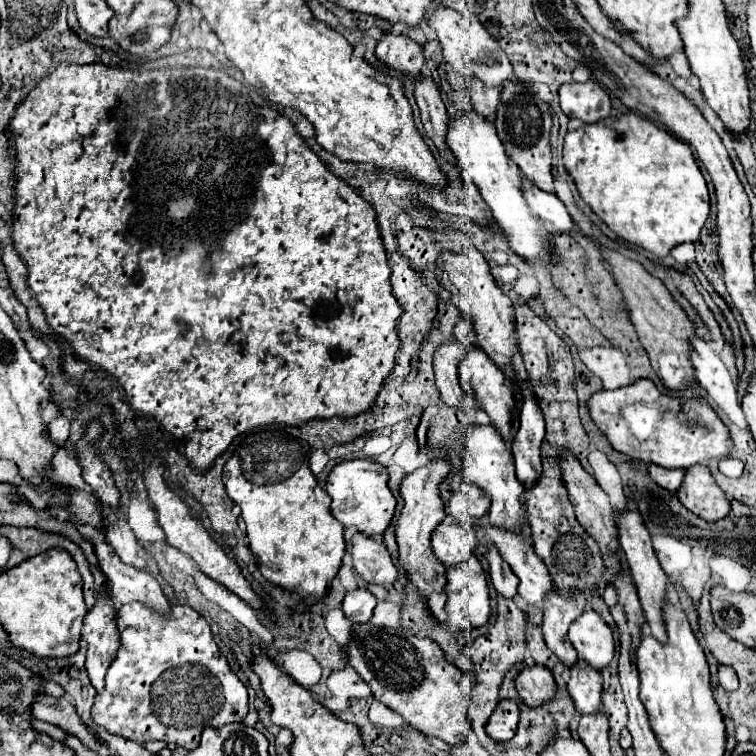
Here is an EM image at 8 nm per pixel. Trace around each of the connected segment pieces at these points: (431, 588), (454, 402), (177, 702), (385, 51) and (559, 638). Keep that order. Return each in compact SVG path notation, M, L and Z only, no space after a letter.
M437 459L413 471L401 483L401 497L405 505L401 509L395 529L395 539L399 545L399 563L403 565L411 583L419 589L423 599L429 599L429 593L443 593L447 583L443 563L439 563L439 559L431 553L431 533L445 519L445 507L439 499L439 483L445 479L449 469L451 465L445 459Z
M449 339L435 353L435 381L441 401L457 409L462 409L463 399L467 397L459 383L459 363L463 355L465 347L457 339Z
M129 603L119 609L117 623L121 629L121 647L107 671L105 689L95 695L91 707L91 717L97 725L141 745L147 741L165 741L191 751L199 745L203 727L223 727L233 721L243 721L247 715L247 689L231 671L207 621L195 609L171 603L169 613L161 615L143 603Z
M385 33L379 39L375 47L375 55L391 69L399 69L409 77L419 75L425 63L419 43L415 43L405 35L393 35L393 33Z
M555 587L551 595L547 595L543 605L543 635L547 647L567 665L571 667L577 661L575 647L567 639L569 625L583 613L587 599L583 595L575 595L577 599L563 599L563 595L555 595Z

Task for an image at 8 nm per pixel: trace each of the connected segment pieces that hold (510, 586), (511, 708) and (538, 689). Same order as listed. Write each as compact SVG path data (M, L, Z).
M489 547L487 561L489 561L489 573L491 573L491 583L495 591L505 599L513 599L517 595L517 579L511 567L499 557L495 547Z
M501 699L493 715L489 717L485 731L495 741L509 741L517 731L517 721L519 721L519 707L515 699Z
M543 665L525 667L519 673L515 687L517 687L521 701L527 707L541 707L543 703L549 703L555 697L555 691L557 691L551 671Z

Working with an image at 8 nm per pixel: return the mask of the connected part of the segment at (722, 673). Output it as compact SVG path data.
M719 665L719 685L727 691L735 691L739 687L739 681L737 681L737 673L733 667L725 667L725 665Z

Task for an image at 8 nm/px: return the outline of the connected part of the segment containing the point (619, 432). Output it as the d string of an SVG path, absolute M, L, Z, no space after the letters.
M637 379L613 391L597 391L587 401L587 407L593 423L615 451L645 463L689 469L709 459L723 459L731 449L729 431L707 401L663 395L651 379Z

